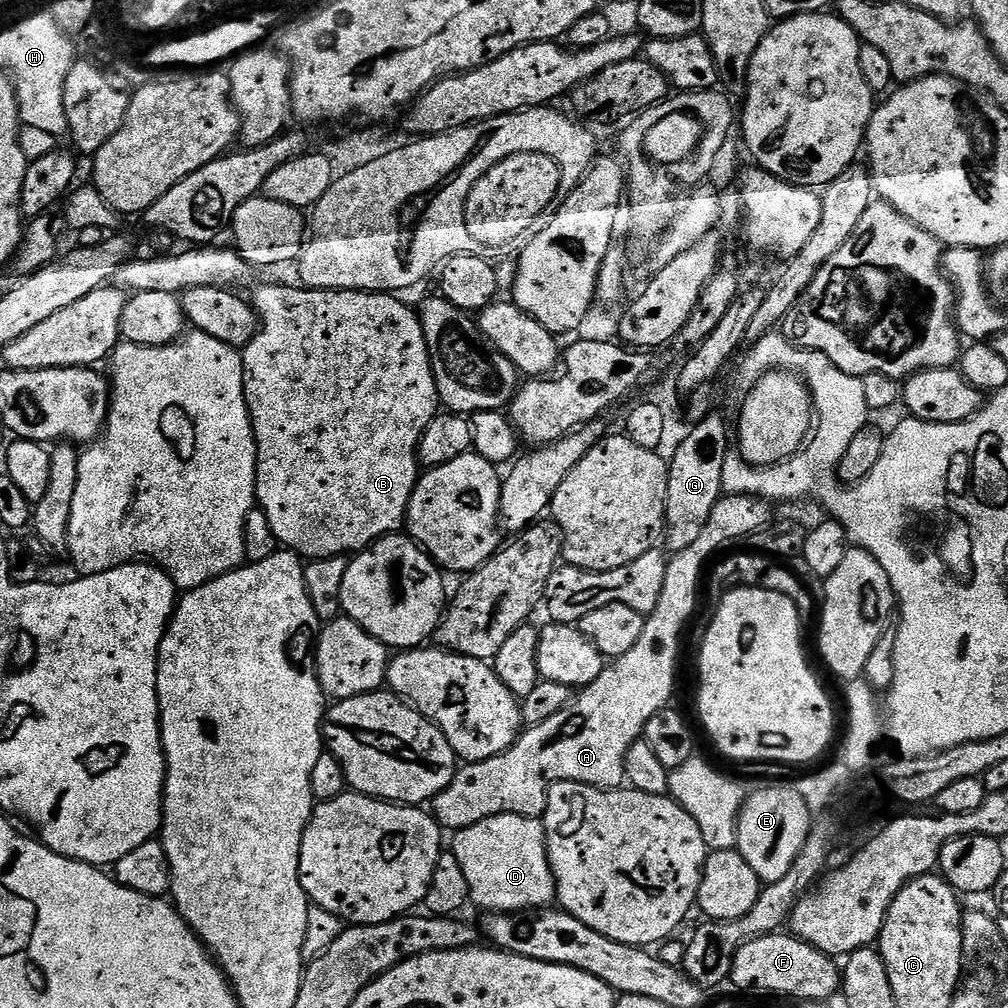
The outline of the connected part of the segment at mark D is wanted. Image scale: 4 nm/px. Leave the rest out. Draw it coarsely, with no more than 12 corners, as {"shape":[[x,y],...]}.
{"shape":[[518,814],[461,828],[451,855],[473,905],[557,899],[544,825]]}

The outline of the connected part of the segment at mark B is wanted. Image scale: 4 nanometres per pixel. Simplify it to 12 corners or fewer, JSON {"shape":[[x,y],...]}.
{"shape":[[264,284],[256,502],[321,560],[405,527],[441,411],[386,292]]}

